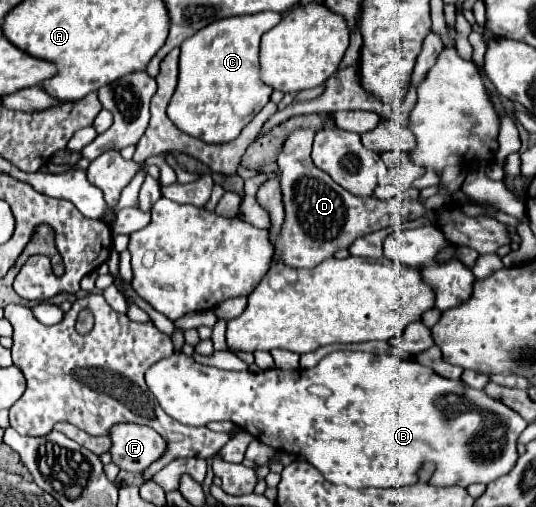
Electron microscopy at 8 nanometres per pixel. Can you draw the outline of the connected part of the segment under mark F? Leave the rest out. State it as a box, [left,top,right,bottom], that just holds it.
[111,423,167,473]

